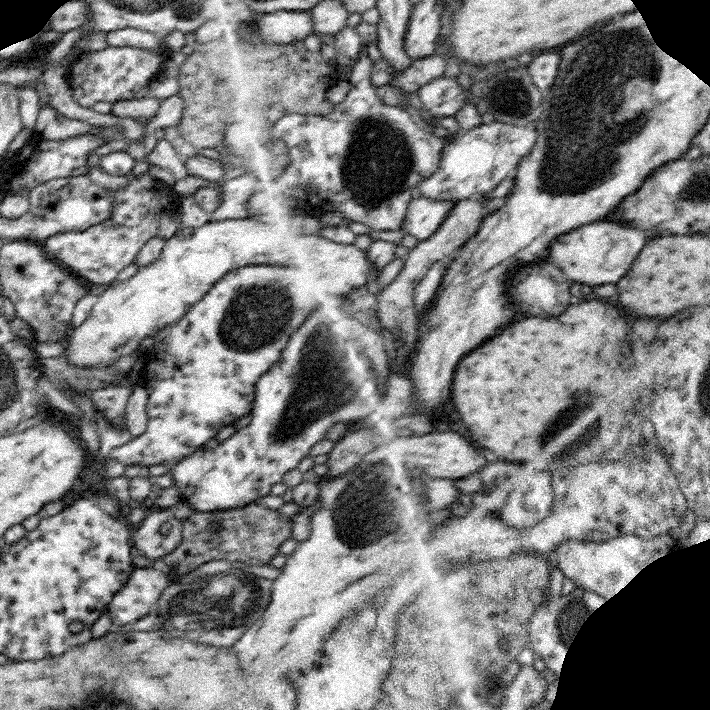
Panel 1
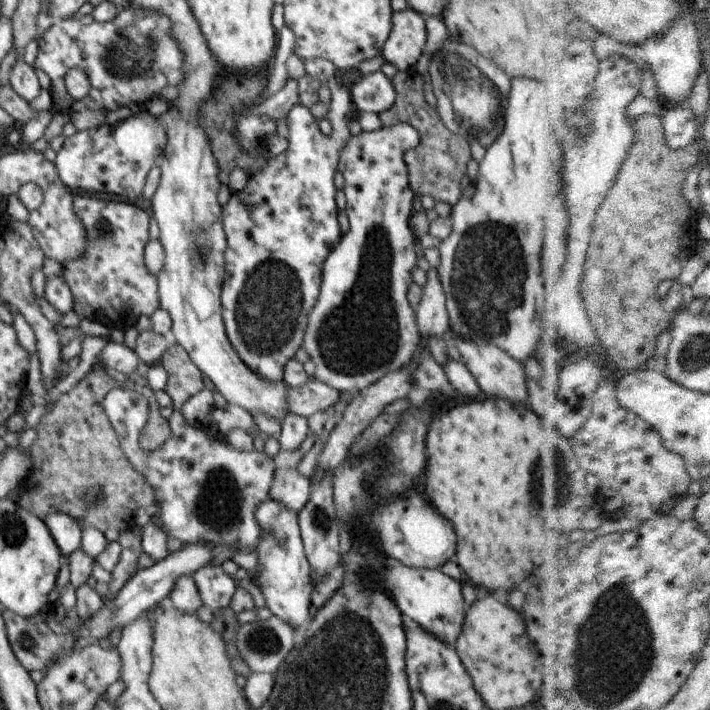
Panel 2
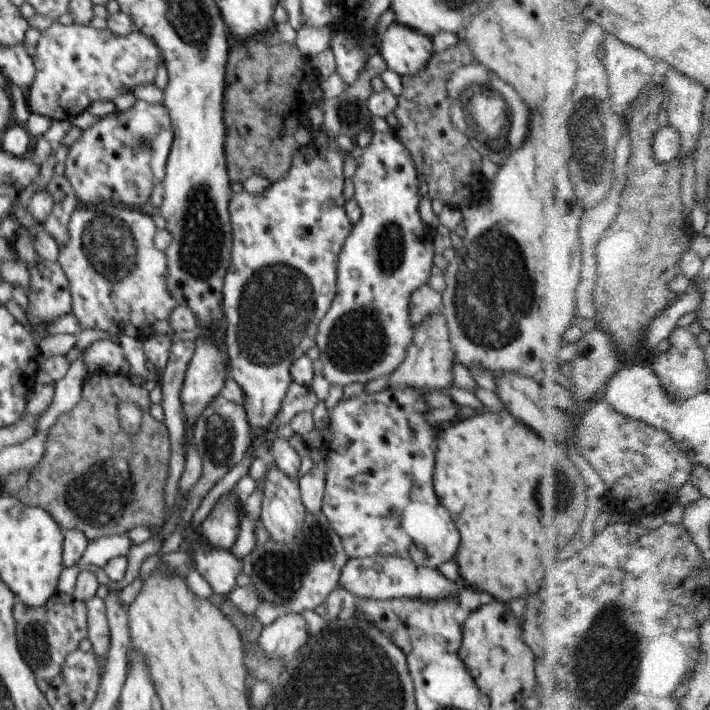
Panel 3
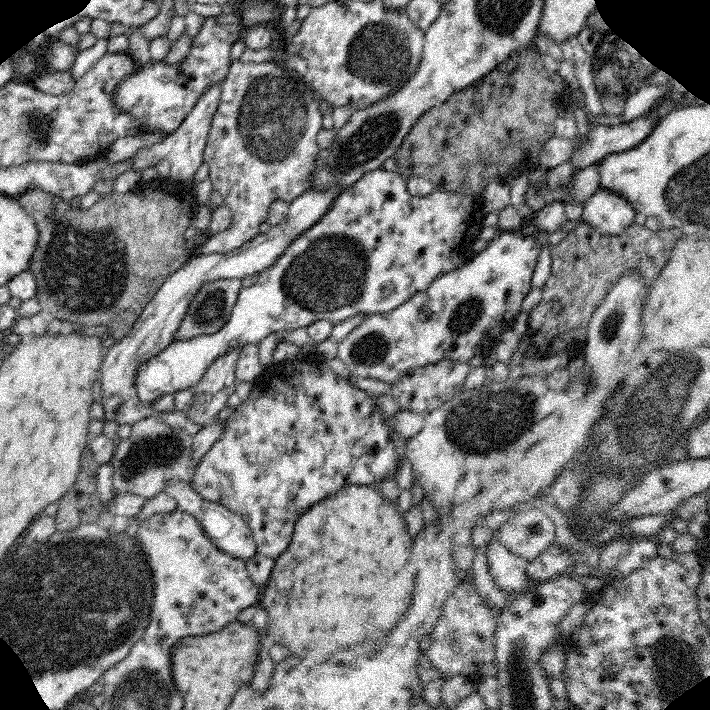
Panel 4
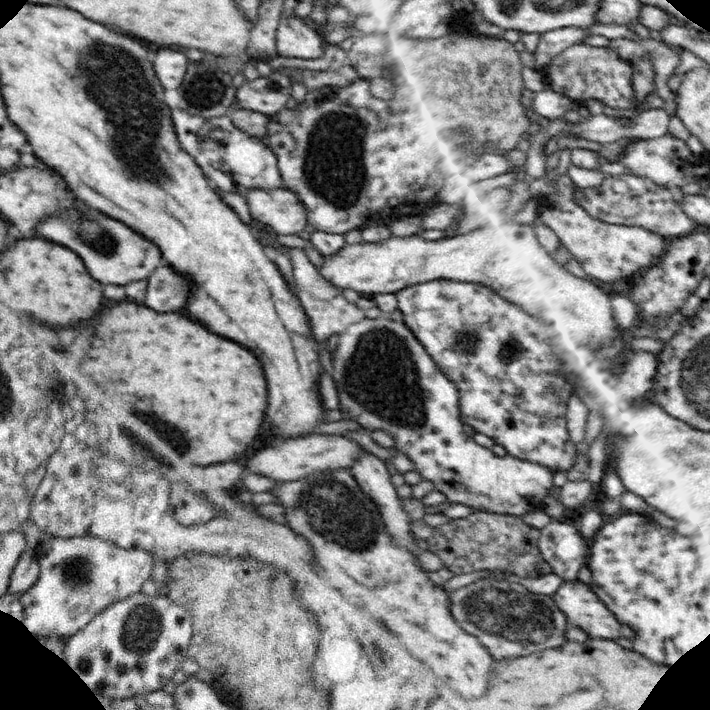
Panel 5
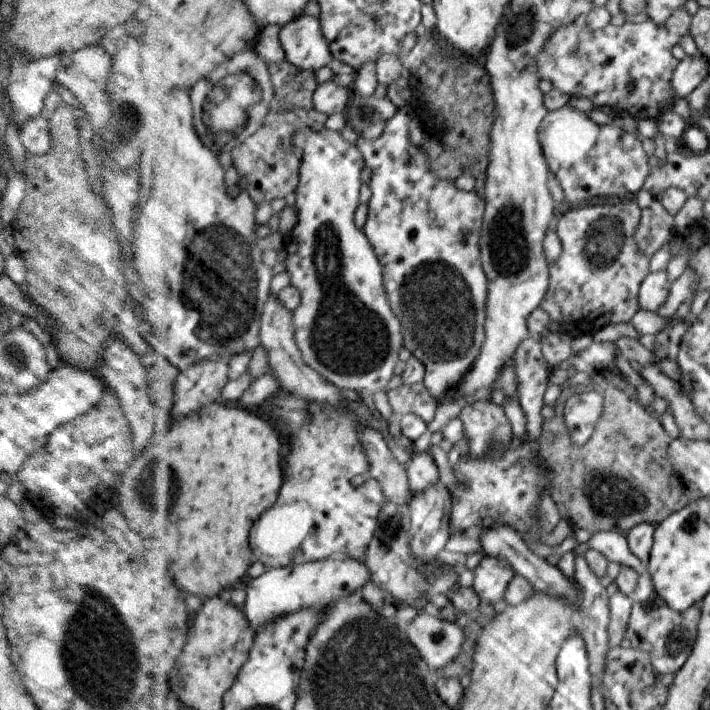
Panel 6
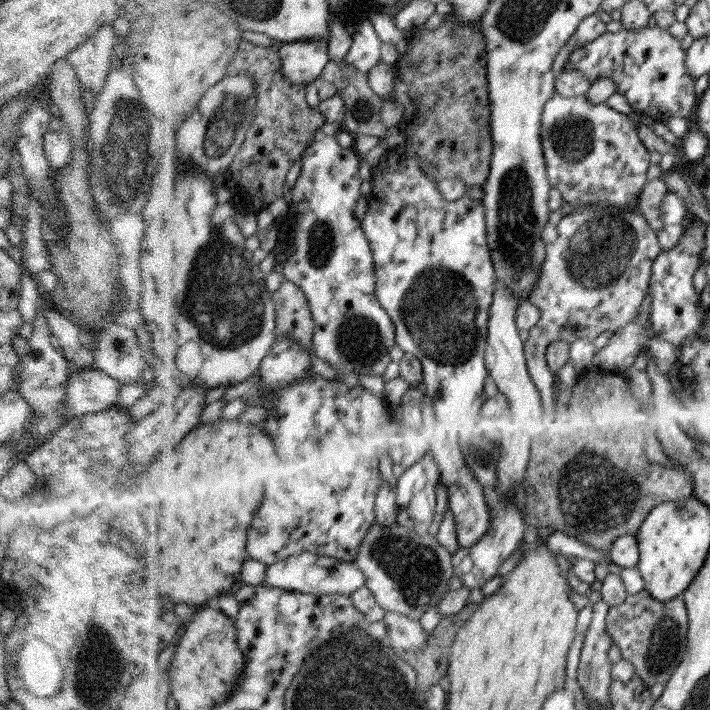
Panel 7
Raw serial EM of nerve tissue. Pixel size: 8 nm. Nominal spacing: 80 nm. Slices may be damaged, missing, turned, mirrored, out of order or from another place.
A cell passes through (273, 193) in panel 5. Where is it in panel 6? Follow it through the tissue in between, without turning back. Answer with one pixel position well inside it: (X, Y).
(421, 470)

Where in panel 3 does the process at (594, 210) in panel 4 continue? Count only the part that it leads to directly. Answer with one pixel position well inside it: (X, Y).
(407, 51)

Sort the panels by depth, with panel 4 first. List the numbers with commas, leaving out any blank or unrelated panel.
4, 7, 3, 6, 2, 1, 5

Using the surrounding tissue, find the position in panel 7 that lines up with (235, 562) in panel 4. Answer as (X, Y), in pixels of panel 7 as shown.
(275, 585)

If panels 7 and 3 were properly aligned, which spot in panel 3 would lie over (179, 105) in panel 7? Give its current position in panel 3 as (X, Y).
(538, 106)

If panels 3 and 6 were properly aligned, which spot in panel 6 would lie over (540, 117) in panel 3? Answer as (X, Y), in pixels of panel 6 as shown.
(169, 117)

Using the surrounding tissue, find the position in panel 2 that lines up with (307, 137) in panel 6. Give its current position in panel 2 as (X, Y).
(402, 137)

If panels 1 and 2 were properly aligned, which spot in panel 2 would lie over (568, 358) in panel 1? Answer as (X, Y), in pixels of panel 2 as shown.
(491, 517)

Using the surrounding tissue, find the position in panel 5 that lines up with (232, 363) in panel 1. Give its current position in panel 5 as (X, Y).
(479, 376)

